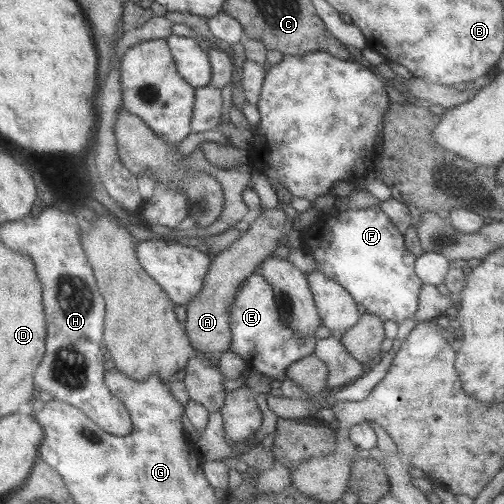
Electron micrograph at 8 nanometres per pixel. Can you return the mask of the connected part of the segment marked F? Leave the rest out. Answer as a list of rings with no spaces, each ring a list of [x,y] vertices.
[[[379,206],[334,214],[320,212],[318,220],[301,233],[301,248],[318,264],[316,271],[343,286],[368,313],[398,324],[416,316],[423,285],[414,271],[417,257],[406,249],[404,235]]]

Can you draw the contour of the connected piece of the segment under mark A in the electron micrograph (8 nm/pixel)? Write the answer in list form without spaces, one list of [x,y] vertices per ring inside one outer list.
[[[265,210],[232,246],[220,251],[218,256],[211,260],[202,290],[188,302],[184,322],[186,334],[196,351],[224,353],[231,348],[230,306],[234,304],[234,294],[238,292],[242,282],[246,282],[246,278],[250,278],[250,275],[259,269],[260,264],[274,254],[276,248],[280,246],[278,240],[284,238],[284,234],[289,230],[288,222],[289,218],[283,210]]]

